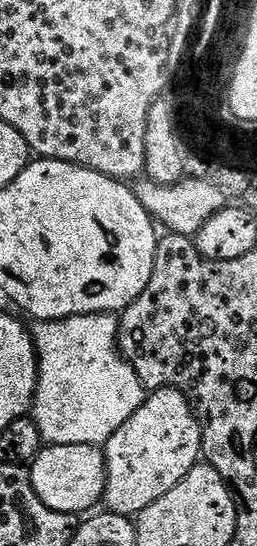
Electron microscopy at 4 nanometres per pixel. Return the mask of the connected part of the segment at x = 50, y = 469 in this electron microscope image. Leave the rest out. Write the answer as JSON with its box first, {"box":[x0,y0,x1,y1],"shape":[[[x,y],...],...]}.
{"box":[28,445,106,515],"shape":[[[51,445],[38,450],[28,465],[30,482],[45,505],[59,513],[77,515],[93,510],[106,492],[106,459],[101,448],[92,445]]]}

